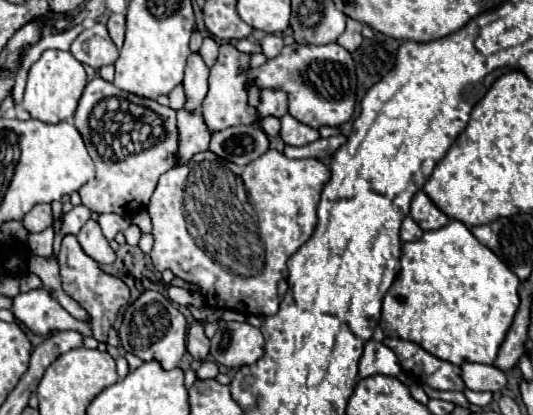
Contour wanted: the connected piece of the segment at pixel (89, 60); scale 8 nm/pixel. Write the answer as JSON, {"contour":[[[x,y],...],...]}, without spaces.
{"contour":[[[95,22],[91,28],[85,28],[71,44],[71,54],[81,62],[93,68],[101,68],[105,64],[113,64],[119,56],[119,48],[113,44],[107,26],[103,22]]]}

